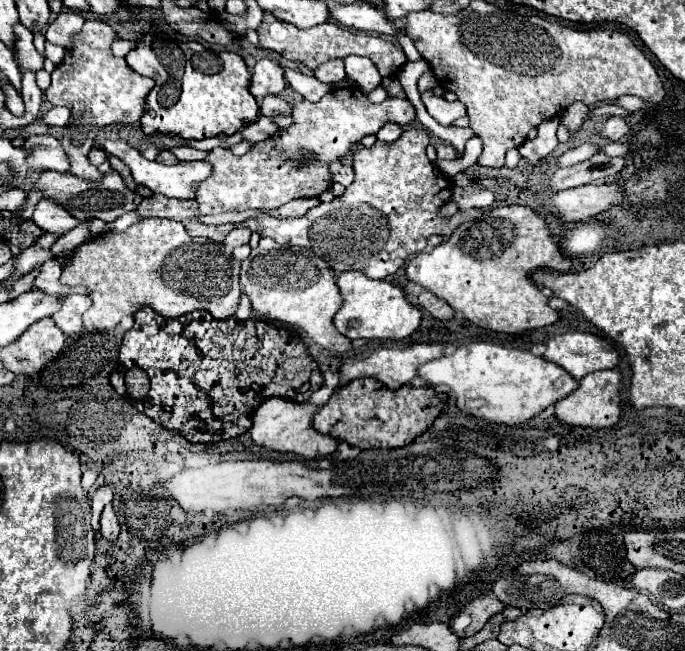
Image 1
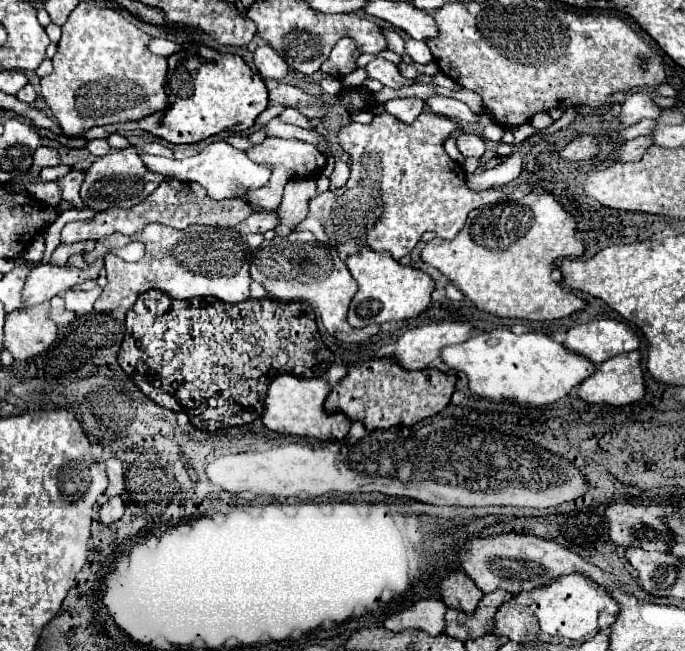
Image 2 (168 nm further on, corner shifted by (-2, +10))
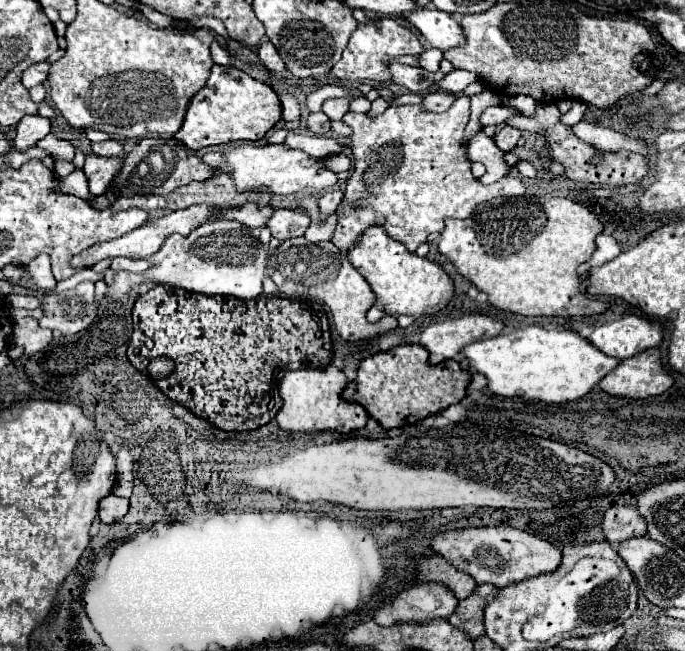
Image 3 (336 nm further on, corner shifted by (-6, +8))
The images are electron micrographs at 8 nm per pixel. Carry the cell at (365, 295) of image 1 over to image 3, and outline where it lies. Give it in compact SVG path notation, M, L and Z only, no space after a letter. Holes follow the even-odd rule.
M380 227L366 229L358 245L348 251L348 259L368 281L376 295L374 305L366 313L370 323L380 321L386 315L432 315L444 309L452 299L454 285L442 267L406 251L406 247L390 239Z

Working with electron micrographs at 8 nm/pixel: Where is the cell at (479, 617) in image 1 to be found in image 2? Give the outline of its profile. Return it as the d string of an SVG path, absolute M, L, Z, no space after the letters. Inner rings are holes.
M452 571L440 581L440 597L448 607L462 609L466 613L472 613L482 599L482 591L474 585L474 581L462 573L462 571Z

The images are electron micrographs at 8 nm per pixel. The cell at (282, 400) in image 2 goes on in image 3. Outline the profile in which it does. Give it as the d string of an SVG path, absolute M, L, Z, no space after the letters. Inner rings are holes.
M330 365L328 369L298 369L288 371L280 381L280 397L284 401L282 409L276 415L278 425L284 431L336 431L336 433L352 433L362 429L368 421L366 409L362 405L352 405L340 397L346 387L346 375Z

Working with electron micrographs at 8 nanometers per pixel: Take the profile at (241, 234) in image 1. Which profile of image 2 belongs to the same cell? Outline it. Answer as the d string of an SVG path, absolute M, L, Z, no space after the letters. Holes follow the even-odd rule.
M254 211L248 219L244 219L240 223L240 233L248 235L248 233L266 233L272 231L280 225L280 217L276 215L276 211L268 213L268 211Z

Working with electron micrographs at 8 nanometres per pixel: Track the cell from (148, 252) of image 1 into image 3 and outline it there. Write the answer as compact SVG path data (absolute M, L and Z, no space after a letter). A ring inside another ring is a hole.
M216 219L214 223L204 223L194 229L188 237L172 233L166 243L150 261L150 269L142 273L116 271L114 281L108 285L106 299L122 299L132 287L140 283L170 285L180 287L190 293L200 295L234 295L238 299L256 299L262 293L262 281L266 277L266 249L252 229L228 219Z

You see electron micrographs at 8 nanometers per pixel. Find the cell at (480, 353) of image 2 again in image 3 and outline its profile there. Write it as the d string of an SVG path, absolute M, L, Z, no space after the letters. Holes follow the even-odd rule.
M538 325L500 333L492 339L474 341L462 349L470 367L488 379L488 389L502 397L536 399L544 403L568 403L584 397L620 361L598 351L574 331L548 331Z

